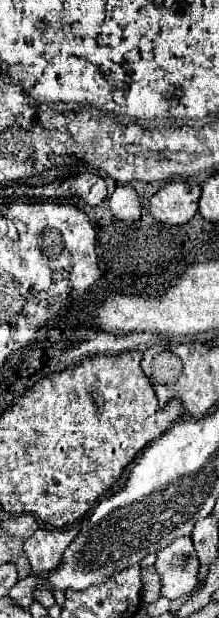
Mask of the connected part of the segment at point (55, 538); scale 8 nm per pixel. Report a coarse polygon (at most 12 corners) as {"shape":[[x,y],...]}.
{"shape":[[80,526],[40,528],[24,544],[32,572],[54,570]]}

